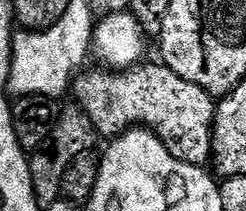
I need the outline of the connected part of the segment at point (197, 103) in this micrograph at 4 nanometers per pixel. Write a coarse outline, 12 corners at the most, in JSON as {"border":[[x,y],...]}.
{"border":[[168,66],[85,69],[97,135],[154,128],[175,158],[212,153],[213,95]]}

